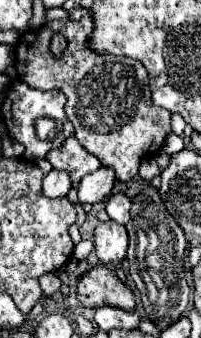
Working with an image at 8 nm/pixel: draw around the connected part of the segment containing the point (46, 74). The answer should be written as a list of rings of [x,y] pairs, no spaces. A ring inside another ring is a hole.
[[[82,17],[80,21],[52,21],[40,29],[30,29],[22,35],[22,39],[16,45],[16,71],[18,77],[28,83],[34,89],[60,89],[68,103],[66,103],[66,117],[76,129],[76,139],[100,159],[102,165],[112,167],[116,171],[118,181],[130,181],[140,167],[140,159],[154,155],[162,145],[164,139],[170,133],[170,111],[156,107],[150,99],[148,89],[148,73],[140,61],[128,59],[128,57],[114,57],[114,55],[98,55],[90,53],[84,47],[86,37],[92,33],[92,19]],[[54,33],[60,33],[66,37],[68,45],[62,53],[62,57],[54,59],[50,51],[50,37]]]

